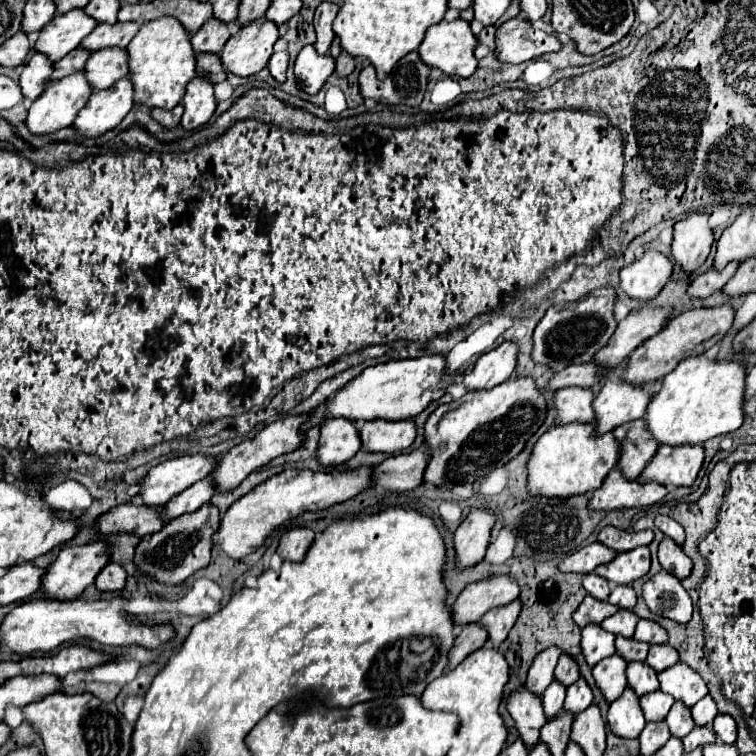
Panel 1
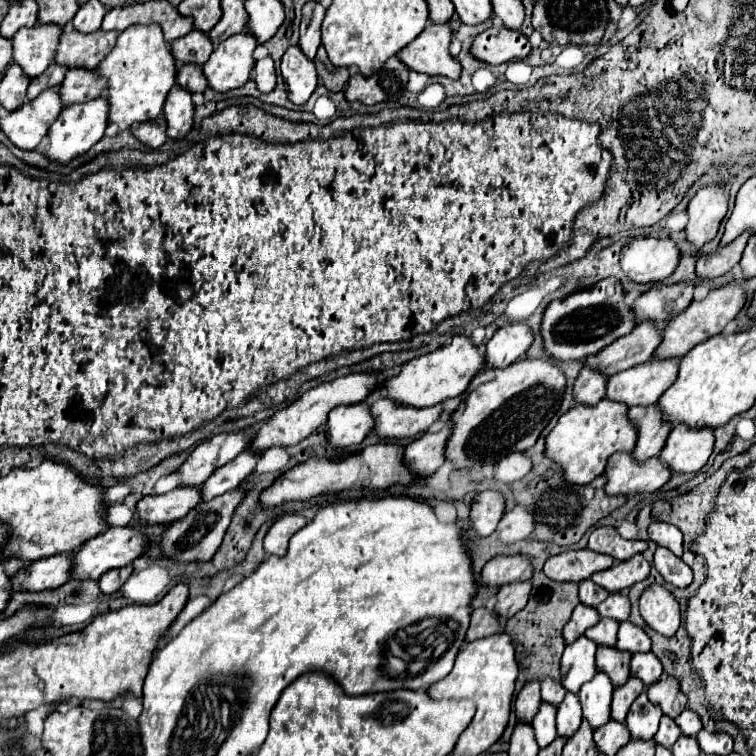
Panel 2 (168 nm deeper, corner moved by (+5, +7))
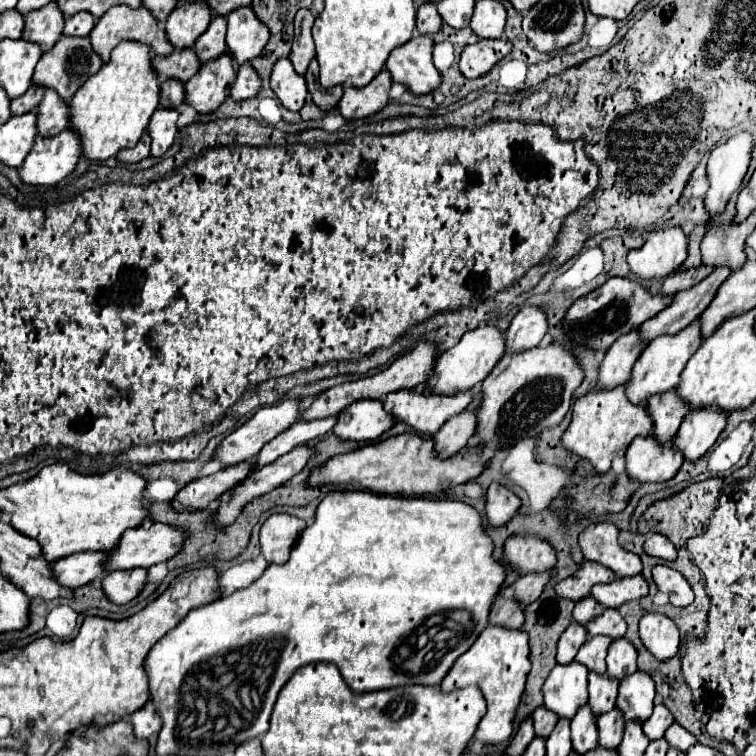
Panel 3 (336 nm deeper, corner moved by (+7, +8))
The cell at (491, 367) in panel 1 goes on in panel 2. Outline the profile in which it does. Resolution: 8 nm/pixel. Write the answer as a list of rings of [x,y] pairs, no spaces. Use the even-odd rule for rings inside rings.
[[[508,324],[496,330],[492,340],[486,344],[486,366],[506,368],[524,356],[532,344],[532,330],[526,324]]]

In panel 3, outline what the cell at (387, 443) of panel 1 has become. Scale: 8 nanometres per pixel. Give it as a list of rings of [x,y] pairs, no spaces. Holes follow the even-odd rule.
[[[416,387],[416,389],[390,393],[384,399],[384,409],[388,413],[392,413],[398,421],[404,421],[408,427],[416,429],[420,435],[434,435],[450,417],[454,417],[460,411],[464,411],[472,403],[472,399],[474,399],[474,393],[470,389],[454,393],[454,395],[442,395],[442,393],[428,391],[424,387]]]

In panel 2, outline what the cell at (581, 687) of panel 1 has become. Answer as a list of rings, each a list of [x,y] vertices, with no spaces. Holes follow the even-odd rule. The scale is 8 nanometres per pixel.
[[[566,692],[562,704],[558,706],[556,714],[556,726],[560,736],[572,736],[582,722],[582,708],[578,704],[578,696],[572,692]]]

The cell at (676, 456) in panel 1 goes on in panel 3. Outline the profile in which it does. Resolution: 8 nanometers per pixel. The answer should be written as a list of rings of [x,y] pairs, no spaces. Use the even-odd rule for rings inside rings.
[[[718,407],[694,409],[684,417],[672,443],[684,453],[686,459],[696,461],[716,443],[720,433],[726,429],[726,417],[726,411],[720,411]]]

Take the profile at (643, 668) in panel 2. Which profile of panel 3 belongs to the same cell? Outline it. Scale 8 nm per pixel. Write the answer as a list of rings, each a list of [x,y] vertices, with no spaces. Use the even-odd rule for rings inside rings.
[[[636,671],[620,683],[620,693],[616,699],[616,709],[620,709],[624,721],[646,723],[654,707],[654,681],[648,673]]]

